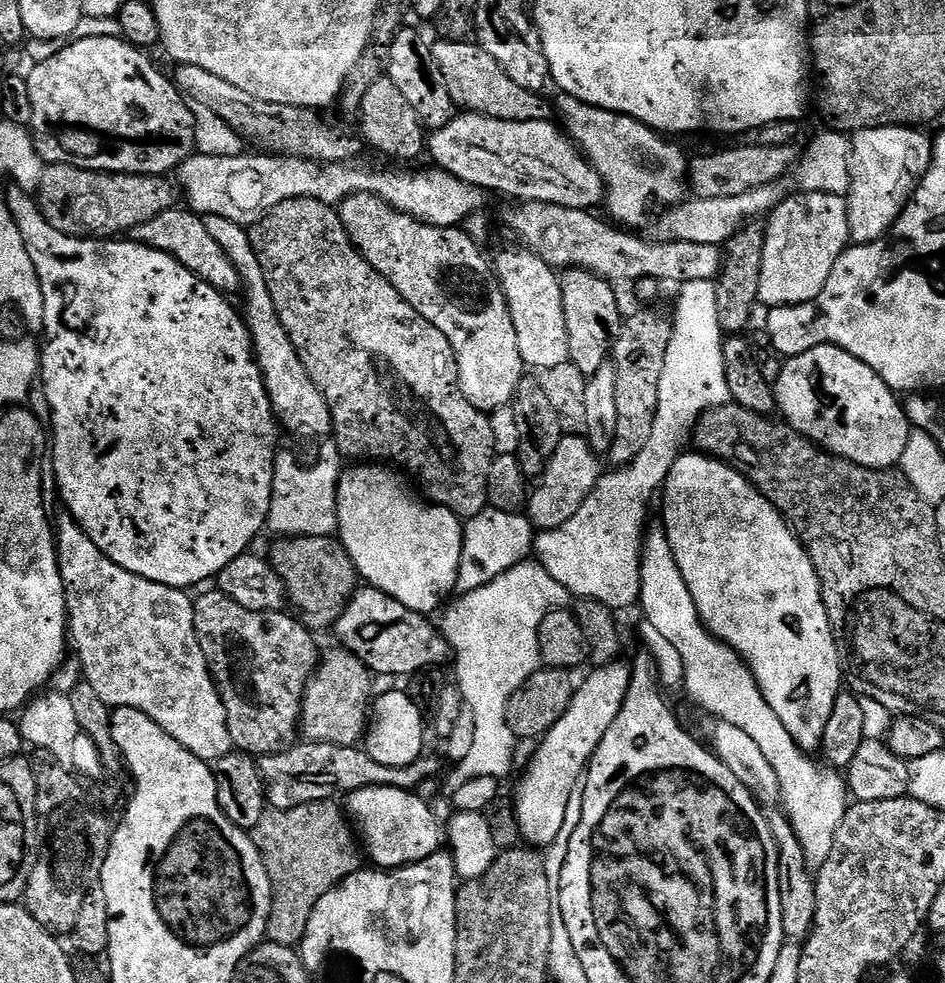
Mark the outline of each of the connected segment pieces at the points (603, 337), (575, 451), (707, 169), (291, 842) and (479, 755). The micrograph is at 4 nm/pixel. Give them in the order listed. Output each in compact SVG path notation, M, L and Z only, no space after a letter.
M581 268L563 269L560 276L562 306L566 314L566 330L570 342L569 361L587 378L598 374L613 355L616 337L620 332L622 319L615 298L613 281L604 280L593 272Z
M565 434L562 442L558 442L558 450L554 450L546 470L538 478L537 484L540 485L531 489L526 515L533 529L540 532L554 530L577 514L601 478L600 460L601 457L583 435Z
M759 142L744 144L741 148L724 148L709 156L693 155L688 162L687 187L697 200L702 198L734 198L734 194L746 194L758 190L758 186L775 184L787 177L796 167L802 152L796 144L766 146Z
M319 800L290 810L269 807L262 814L262 822L250 830L270 874L272 909L267 939L277 946L296 948L300 945L314 906L348 876L361 871L362 852L353 825L345 809L338 805L336 800Z
M525 562L506 570L506 574L494 578L494 582L478 586L478 590L457 595L443 609L442 631L452 647L454 664L456 660L454 684L460 689L465 705L474 710L474 746L470 754L466 754L466 758L462 758L455 765L456 772L449 774L448 781L444 784L444 792L448 798L455 797L456 792L462 790L462 786L466 786L466 782L471 780L494 778L503 781L504 776L511 774L518 741L508 725L508 703L512 695L541 667L538 630L542 626L542 618L546 618L548 612L567 609L568 601L568 590L562 583L556 582L539 562Z

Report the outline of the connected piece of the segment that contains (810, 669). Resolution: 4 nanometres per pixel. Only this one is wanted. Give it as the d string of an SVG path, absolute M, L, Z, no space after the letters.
M680 454L676 456L676 464L671 467L670 474L666 477L662 487L664 494L664 521L662 527L668 536L670 550L674 550L674 562L690 590L690 598L694 598L694 606L698 610L700 620L708 629L709 634L721 640L726 646L735 650L741 658L748 663L748 669L754 674L762 696L766 702L770 702L770 710L778 714L786 730L790 730L790 736L798 742L800 748L812 754L823 745L826 722L830 722L830 712L834 710L834 704L840 697L842 691L842 661L840 651L836 645L836 636L832 633L830 618L826 614L826 606L822 602L820 593L820 579L814 570L814 566L808 557L808 549L801 544L796 533L788 527L780 511L772 505L772 501L767 500L753 484L748 481L747 476L742 472L737 472L730 464L725 464L723 460L717 460L711 456L695 454Z

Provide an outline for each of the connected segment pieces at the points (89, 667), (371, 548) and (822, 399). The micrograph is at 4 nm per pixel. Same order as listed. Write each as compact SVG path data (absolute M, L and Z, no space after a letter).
M61 516L54 524L56 557L68 603L70 644L75 659L80 661L83 679L94 686L94 691L109 708L133 708L146 714L146 718L158 722L174 742L186 746L198 759L215 762L229 756L234 745L226 722L226 706L222 706L206 654L202 654L196 637L193 597L185 589L162 586L138 574L130 574L130 570L122 570L122 566L110 562L110 558L90 542L71 516Z
M360 462L348 467L341 471L340 485L336 491L336 522L338 539L350 554L359 579L390 594L390 598L402 602L402 606L410 610L432 614L436 607L439 609L456 592L462 562L464 524L450 510L425 499L399 471L391 467L376 462Z
M833 344L806 350L806 354L798 354L783 361L780 377L774 387L779 415L784 415L781 417L795 432L808 437L813 444L819 444L825 452L833 452L844 460L867 468L895 469L899 465L910 431L904 405L897 393L888 388L886 382L882 382L882 378L878 378L878 374L866 366L866 362L858 362L854 354Z

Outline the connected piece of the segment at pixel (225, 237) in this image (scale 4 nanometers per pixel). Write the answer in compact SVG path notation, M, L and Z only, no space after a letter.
M217 216L204 217L204 225L206 231L214 238L214 242L218 242L218 246L222 246L222 250L226 250L230 262L234 262L234 270L238 270L240 275L242 297L244 296L245 302L248 303L245 308L242 308L242 315L245 324L248 325L248 333L252 336L252 349L256 351L256 361L264 372L266 390L272 408L276 411L277 421L287 435L289 432L290 435L301 436L304 440L317 439L316 441L319 441L324 438L319 438L319 436L329 435L332 432L332 411L328 409L326 398L318 390L318 386L314 386L310 374L306 374L306 366L302 366L300 352L294 346L294 342L290 342L290 334L286 334L286 330L278 318L274 298L270 298L270 286L266 286L266 274L262 274L262 265L258 263L258 254L254 254L254 246L248 237L248 228L238 222L230 222L230 218L218 218Z

